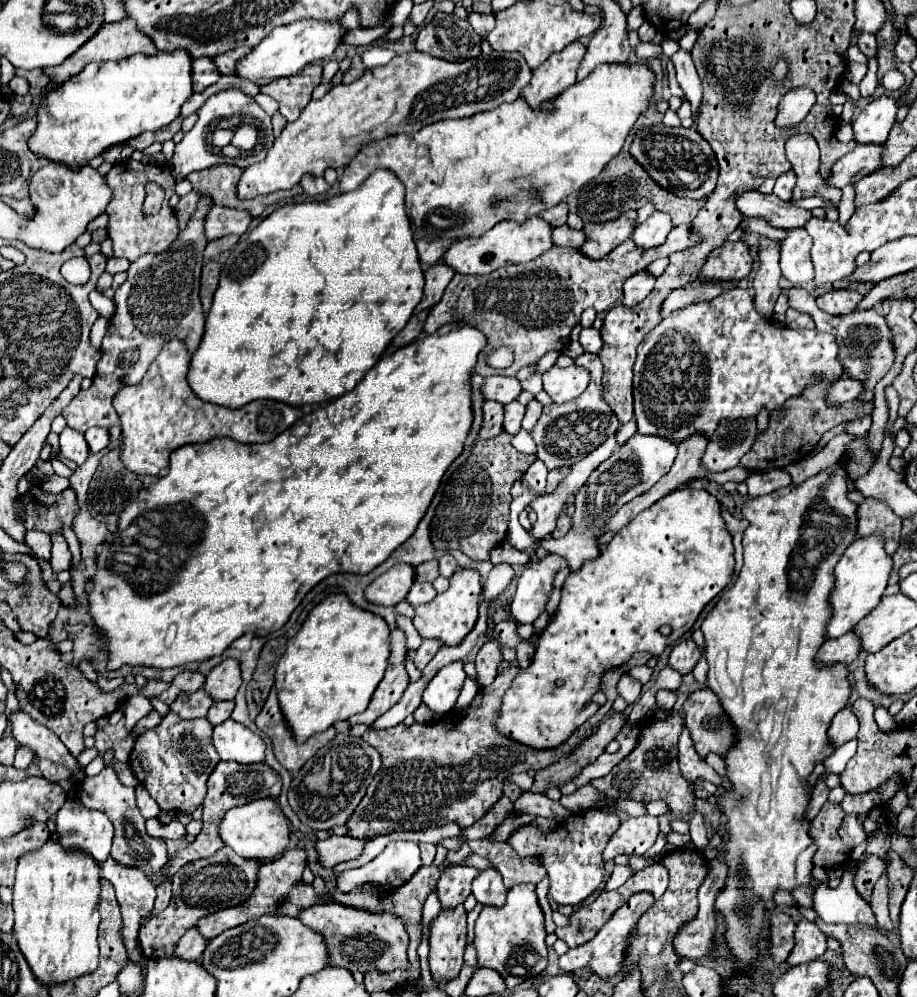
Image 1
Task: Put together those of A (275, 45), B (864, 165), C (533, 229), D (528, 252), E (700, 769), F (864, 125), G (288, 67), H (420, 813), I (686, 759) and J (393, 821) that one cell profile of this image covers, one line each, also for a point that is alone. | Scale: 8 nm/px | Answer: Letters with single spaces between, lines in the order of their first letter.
A G
B
C D
E I
F
H J

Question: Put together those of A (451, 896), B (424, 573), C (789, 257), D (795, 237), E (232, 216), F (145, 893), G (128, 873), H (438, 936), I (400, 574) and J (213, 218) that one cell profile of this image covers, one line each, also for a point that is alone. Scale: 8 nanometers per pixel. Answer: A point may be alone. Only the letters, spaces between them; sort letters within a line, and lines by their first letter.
A
B
C D
E J
F G
H
I

